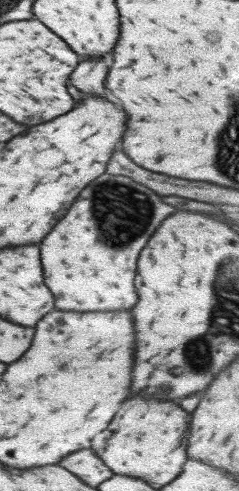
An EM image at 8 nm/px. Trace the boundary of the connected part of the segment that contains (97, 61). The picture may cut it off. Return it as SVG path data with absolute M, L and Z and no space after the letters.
M87 58L77 64L77 68L71 72L69 80L83 94L99 94L99 96L107 98L107 92L103 88L105 76L107 76L105 60L103 58Z

